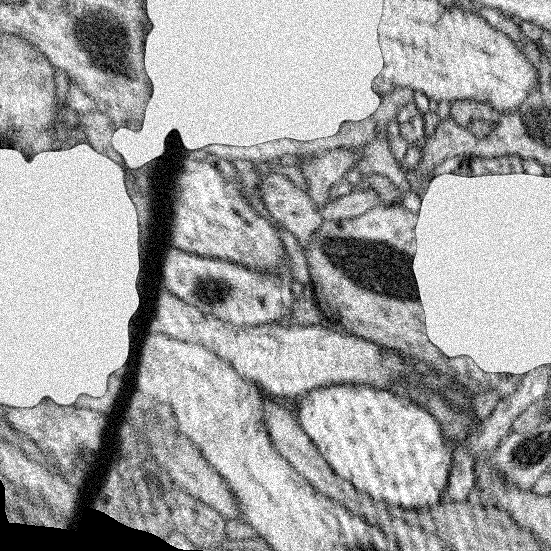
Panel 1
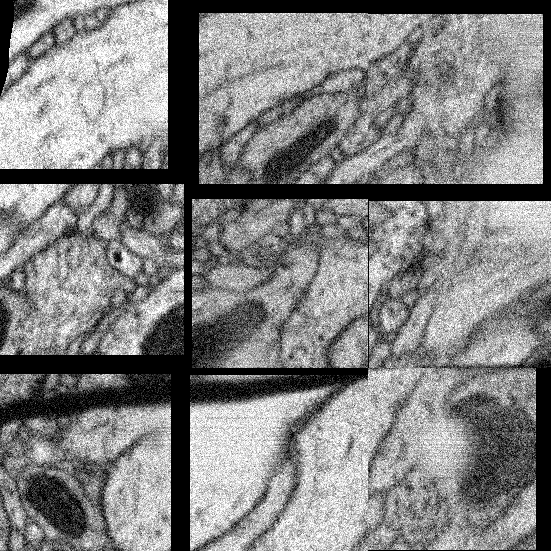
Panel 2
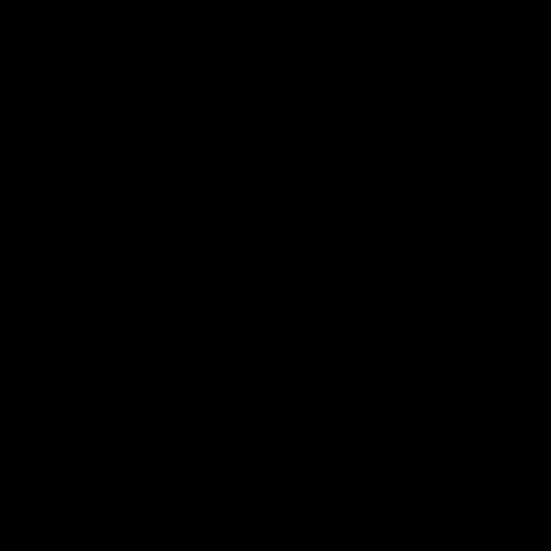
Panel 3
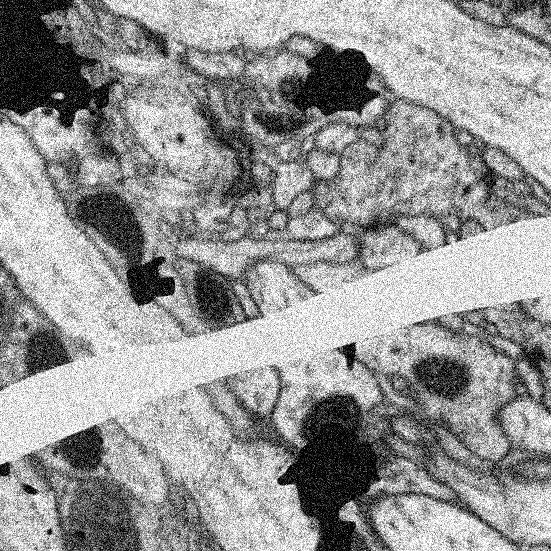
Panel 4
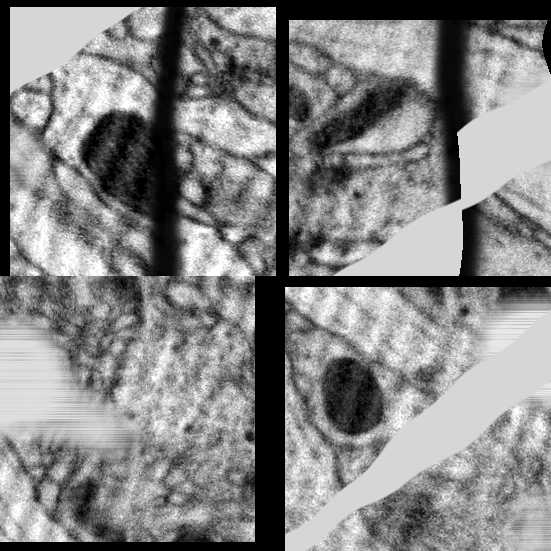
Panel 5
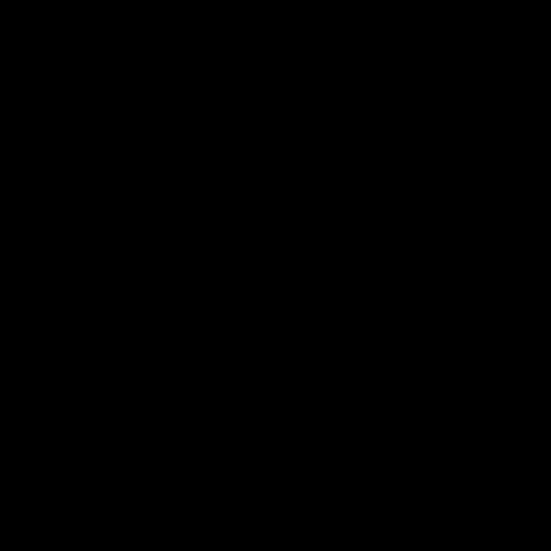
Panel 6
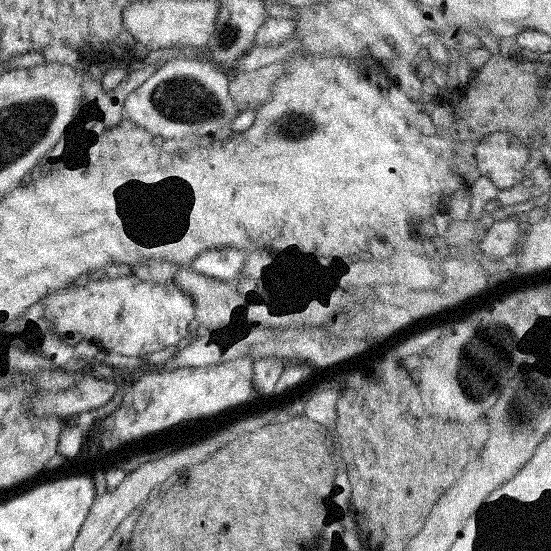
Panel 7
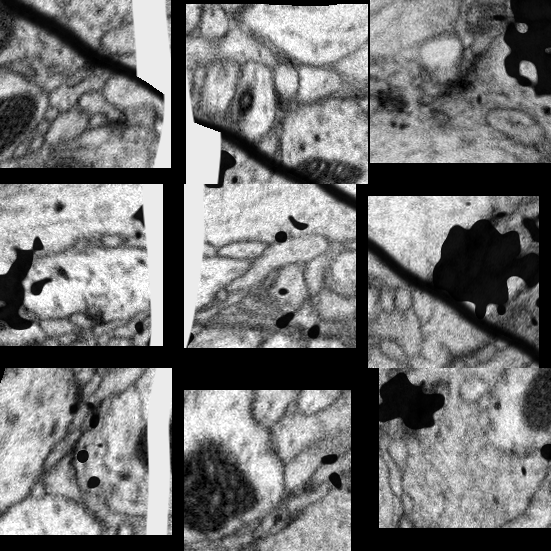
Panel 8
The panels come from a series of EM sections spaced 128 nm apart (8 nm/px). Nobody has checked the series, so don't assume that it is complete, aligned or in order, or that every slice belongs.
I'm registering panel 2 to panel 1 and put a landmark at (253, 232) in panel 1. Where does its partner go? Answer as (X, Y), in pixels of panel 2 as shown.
(310, 297)

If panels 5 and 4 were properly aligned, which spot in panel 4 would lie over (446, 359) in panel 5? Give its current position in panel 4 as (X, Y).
(136, 341)

